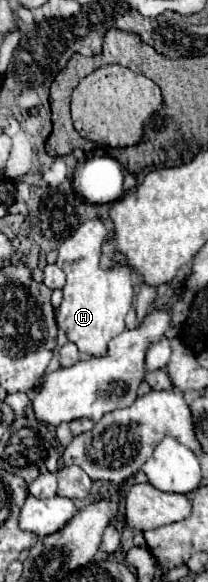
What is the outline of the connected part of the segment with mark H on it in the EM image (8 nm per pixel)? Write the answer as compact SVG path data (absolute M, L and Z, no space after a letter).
M100 219L86 221L76 229L72 237L68 237L58 247L58 261L56 261L56 265L62 267L62 271L66 273L66 285L62 289L64 301L56 311L58 327L66 331L68 341L76 343L82 353L94 357L104 355L108 341L124 331L124 319L134 299L134 287L132 287L134 271L120 253L114 255L114 261L118 265L108 269L100 267L102 245L110 239L112 233L102 225Z

